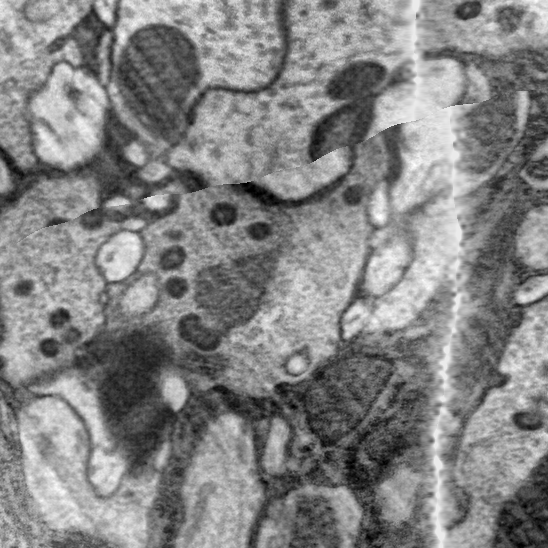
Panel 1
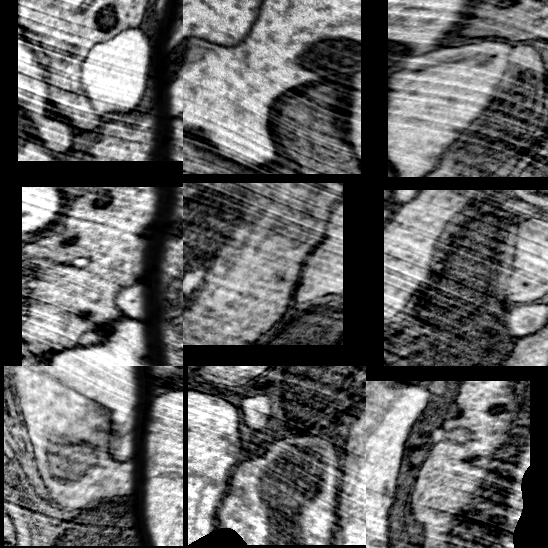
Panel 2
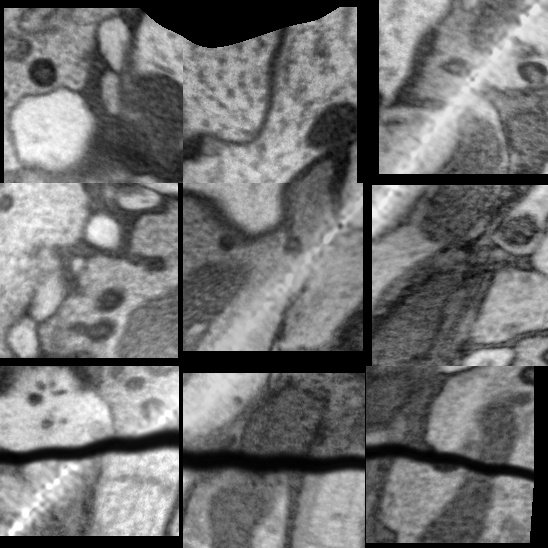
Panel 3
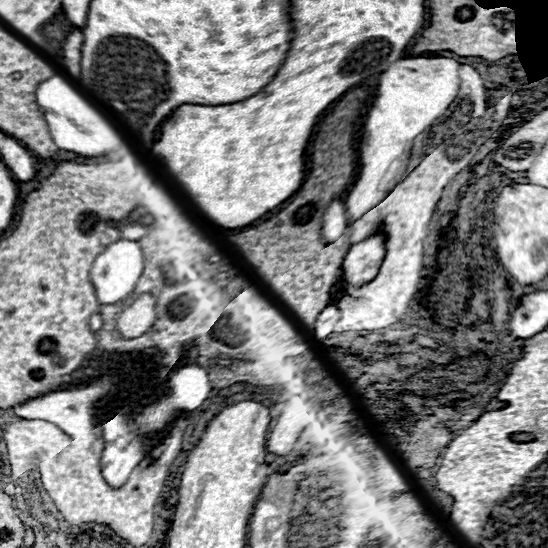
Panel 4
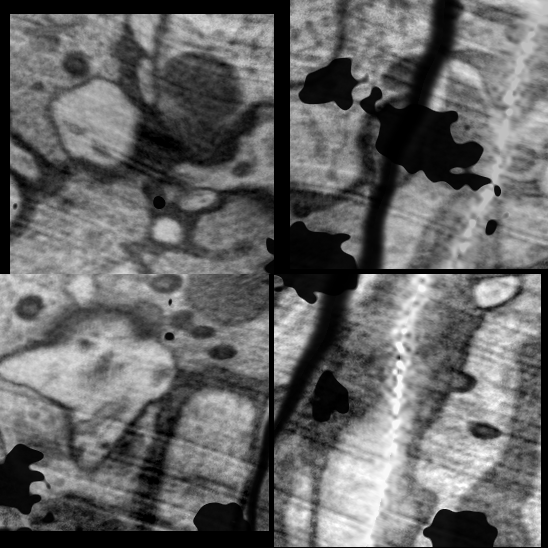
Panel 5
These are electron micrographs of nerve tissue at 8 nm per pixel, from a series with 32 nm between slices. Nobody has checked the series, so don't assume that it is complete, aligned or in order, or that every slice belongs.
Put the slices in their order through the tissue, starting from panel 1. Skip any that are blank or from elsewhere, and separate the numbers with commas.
1, 4, 5, 3, 2

